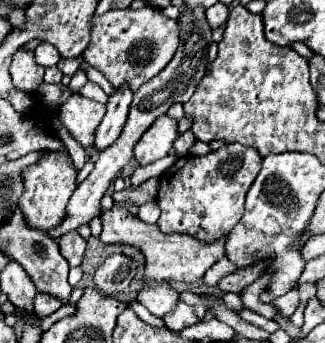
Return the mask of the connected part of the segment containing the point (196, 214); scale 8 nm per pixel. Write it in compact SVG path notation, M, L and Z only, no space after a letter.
M228 144L206 156L182 156L176 164L160 176L158 206L162 210L158 218L158 228L164 234L188 234L200 240L216 240L228 234L244 212L244 198L258 174L262 158L254 148L244 148L242 144Z

